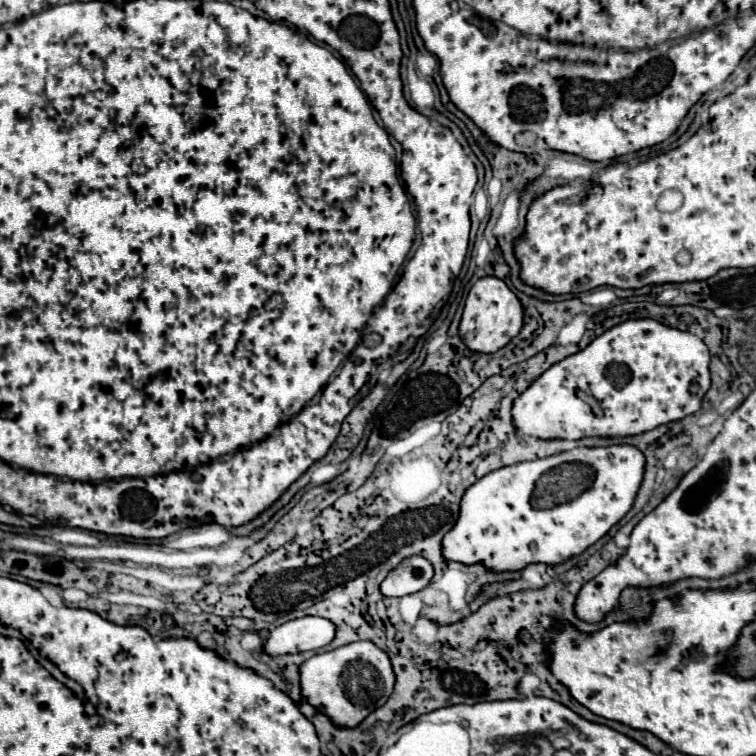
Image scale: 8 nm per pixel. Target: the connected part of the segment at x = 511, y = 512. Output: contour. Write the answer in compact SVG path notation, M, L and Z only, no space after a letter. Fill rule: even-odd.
M634 446L576 448L552 458L504 466L472 484L460 502L460 516L442 540L442 556L466 566L482 564L492 572L518 572L528 564L562 564L596 544L632 508L644 474L644 456Z

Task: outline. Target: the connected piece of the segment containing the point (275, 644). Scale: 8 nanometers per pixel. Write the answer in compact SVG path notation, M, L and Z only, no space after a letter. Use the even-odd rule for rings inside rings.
M304 616L274 628L262 648L270 656L284 656L324 648L328 642L332 642L332 638L332 622L318 616Z

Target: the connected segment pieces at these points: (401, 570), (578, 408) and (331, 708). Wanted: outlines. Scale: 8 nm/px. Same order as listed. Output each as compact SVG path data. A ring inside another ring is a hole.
M420 556L402 560L380 584L380 592L388 598L402 598L420 592L430 584L434 576L432 564ZM422 560L422 562L420 562Z
M644 318L644 320L628 320L622 322L620 326L614 326L612 330L606 330L604 334L600 334L598 338L594 338L584 350L556 362L554 366L550 366L542 376L538 376L516 400L512 406L512 422L514 428L518 430L520 436L532 436L532 438L540 438L540 440L582 440L582 438L590 438L590 436L602 436L602 438L624 438L624 436L636 436L648 430L654 430L656 426L668 424L670 420L682 420L684 416L694 414L696 410L700 410L702 406L702 398L710 388L710 372L708 372L708 364L710 364L710 352L706 348L706 344L696 338L694 334L664 326L652 318Z
M352 642L330 652L314 654L300 666L302 698L318 712L326 714L338 728L356 728L370 712L386 704L392 686L394 672L390 658L372 642Z

